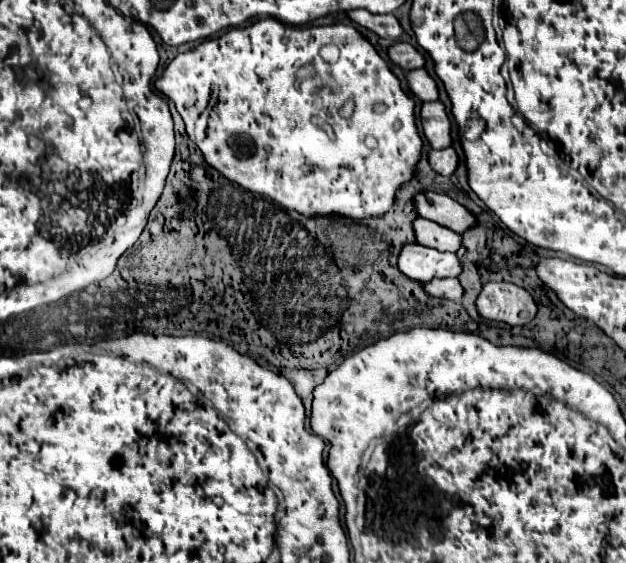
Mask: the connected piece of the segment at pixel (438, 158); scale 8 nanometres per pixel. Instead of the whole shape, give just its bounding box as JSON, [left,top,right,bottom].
[428,147,458,177]

